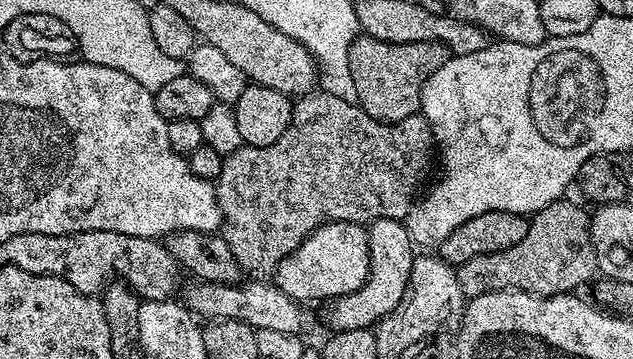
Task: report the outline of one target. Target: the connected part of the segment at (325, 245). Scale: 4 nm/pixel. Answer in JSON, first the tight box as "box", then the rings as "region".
{"box":[273,222,369,302],"region":[[[333,222],[321,226],[313,234],[301,242],[293,254],[284,258],[273,273],[273,282],[277,287],[289,294],[289,298],[300,302],[307,300],[324,300],[330,302],[337,296],[353,294],[353,290],[361,290],[361,286],[367,280],[369,274],[369,242],[367,241],[367,228],[362,224],[350,224],[349,222]]]}

